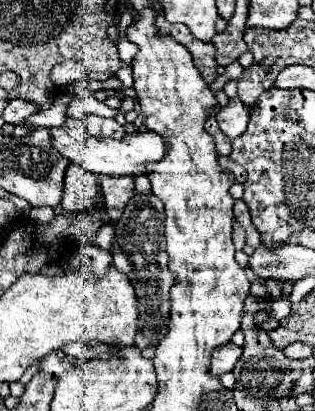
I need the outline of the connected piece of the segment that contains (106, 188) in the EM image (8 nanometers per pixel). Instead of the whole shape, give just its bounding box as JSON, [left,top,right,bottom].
[100,177,134,223]

